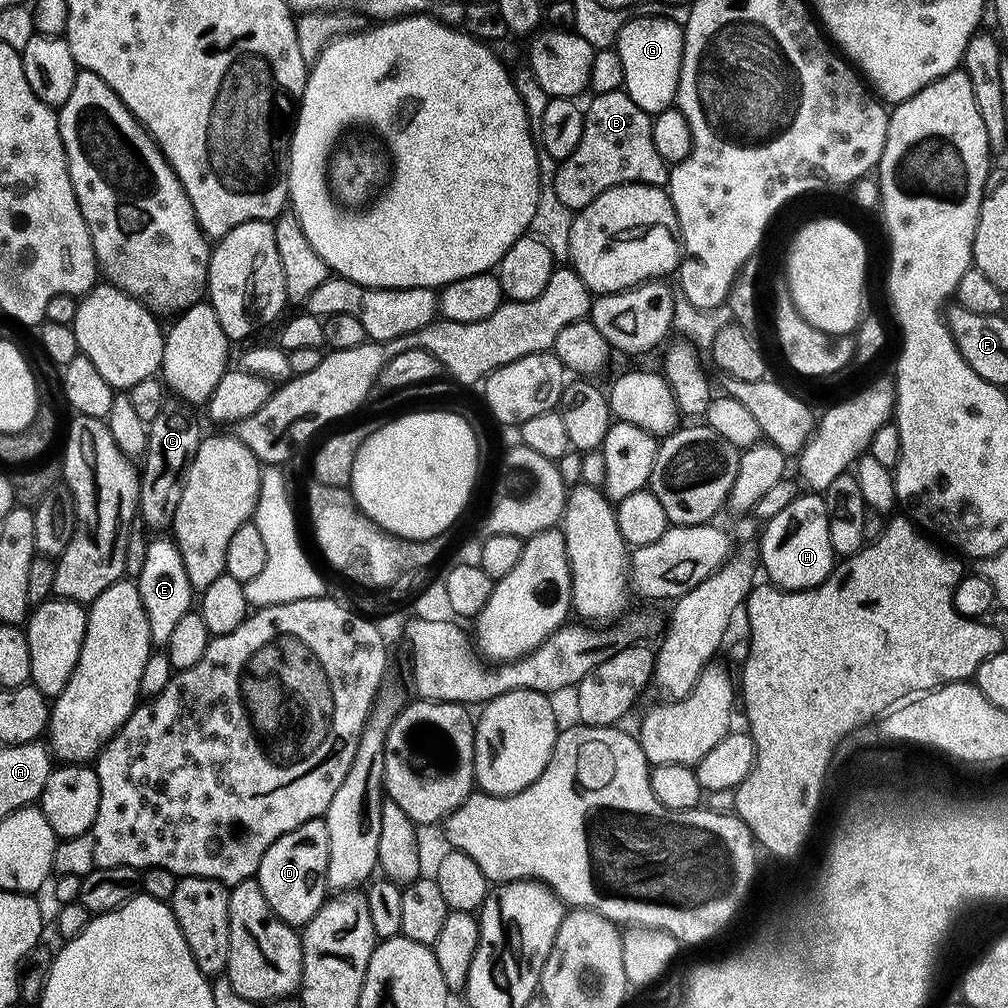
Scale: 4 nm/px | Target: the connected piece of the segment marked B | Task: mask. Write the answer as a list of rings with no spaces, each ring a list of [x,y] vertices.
[[[621,90],[598,94],[584,108],[582,138],[570,158],[559,161],[553,188],[558,199],[571,210],[590,206],[598,194],[619,184],[649,184],[664,188],[670,166],[654,147],[652,116]]]

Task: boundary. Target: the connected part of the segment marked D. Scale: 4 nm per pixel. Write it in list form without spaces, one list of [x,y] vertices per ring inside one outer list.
[[[323,819],[302,822],[302,826],[282,834],[282,838],[278,838],[270,850],[266,850],[255,879],[260,881],[262,894],[266,894],[266,902],[270,902],[270,910],[274,910],[282,922],[303,926],[314,918],[314,914],[318,914],[329,891],[329,854],[328,826]]]

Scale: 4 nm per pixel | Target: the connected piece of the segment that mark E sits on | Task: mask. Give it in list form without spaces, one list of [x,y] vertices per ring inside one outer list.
[[[175,539],[156,540],[144,552],[144,561],[140,564],[140,577],[135,577],[142,606],[146,610],[146,622],[150,626],[150,638],[153,645],[167,646],[170,634],[176,629],[182,614],[193,611],[194,590],[190,578],[186,578],[186,566],[182,566],[182,554]]]

